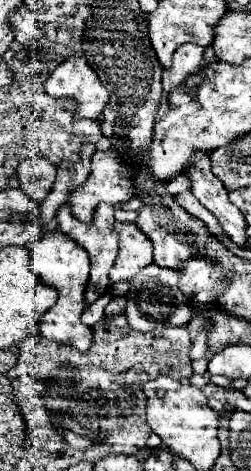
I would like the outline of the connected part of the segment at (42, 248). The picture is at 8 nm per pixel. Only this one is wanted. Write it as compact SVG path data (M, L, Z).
M59 230L49 232L31 246L31 264L33 264L33 270L41 276L41 280L45 284L51 284L59 292L57 304L53 308L49 308L49 312L45 312L45 316L41 316L39 332L49 340L69 344L69 346L77 348L79 352L87 352L91 346L93 332L89 326L85 326L81 322L81 314L87 308L85 290L87 278L89 278L89 256L87 256L85 248L81 248L75 240L71 240L69 236L65 236Z

